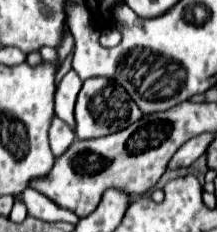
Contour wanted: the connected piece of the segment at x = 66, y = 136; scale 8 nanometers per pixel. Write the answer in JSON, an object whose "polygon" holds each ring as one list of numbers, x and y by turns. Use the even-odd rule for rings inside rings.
{"polygon":[[55,117,51,123,51,129,49,129,49,145,51,145,53,157,61,157,73,143,73,139,75,139,75,133,67,127,67,123,63,123,59,117]]}

